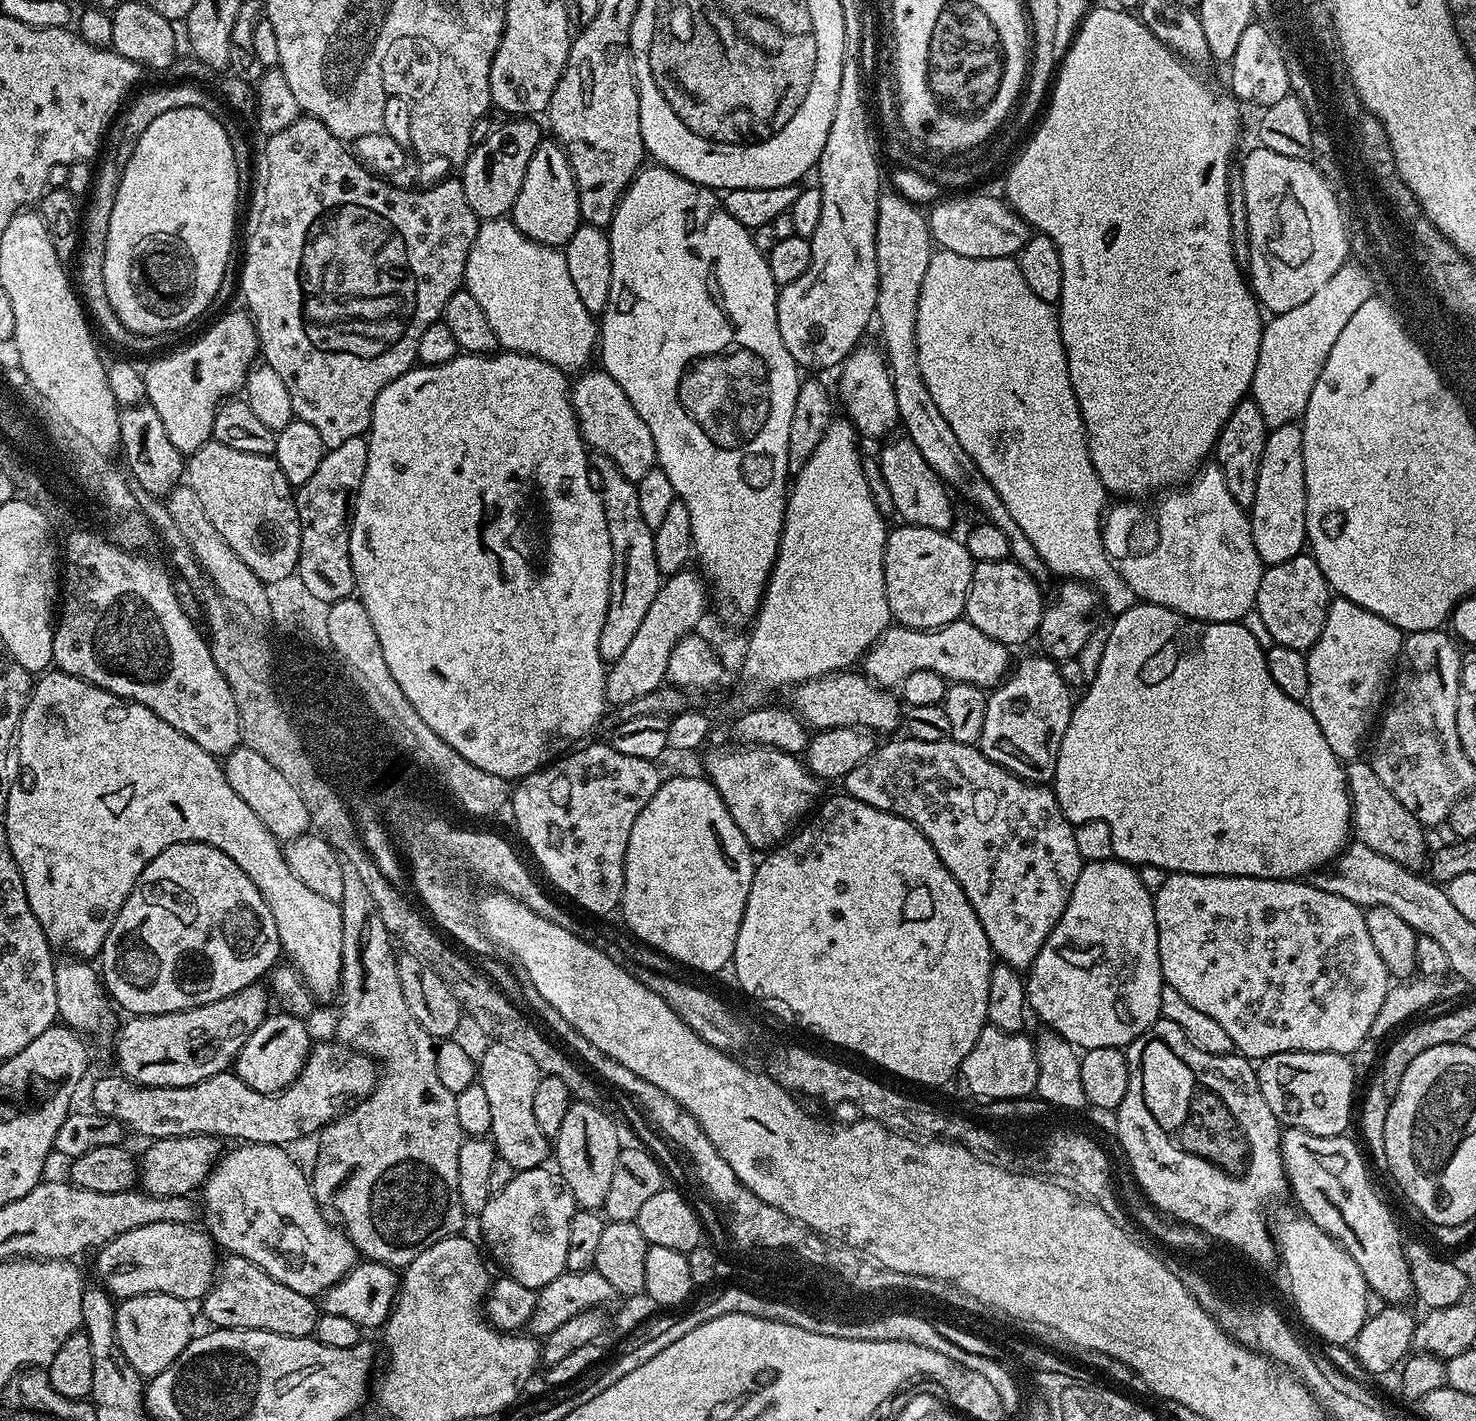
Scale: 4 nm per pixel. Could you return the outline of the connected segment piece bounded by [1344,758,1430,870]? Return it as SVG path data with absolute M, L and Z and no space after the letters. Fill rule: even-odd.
M1357 758L1347 761L1344 777L1348 780L1348 797L1352 800L1352 823L1350 828L1355 839L1361 844L1370 846L1370 850L1398 862L1404 868L1423 869L1426 864L1426 857L1430 852L1428 840L1424 837L1425 825L1420 824L1418 818L1414 818L1414 814L1410 814L1410 810L1406 810L1406 806L1402 806L1402 802L1398 802L1398 798L1394 798L1394 794L1390 794L1390 790L1386 790L1386 786L1382 786L1378 774L1374 774L1371 763L1367 759Z

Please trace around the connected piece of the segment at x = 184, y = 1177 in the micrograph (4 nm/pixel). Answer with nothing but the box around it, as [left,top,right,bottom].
[138,1136,222,1196]

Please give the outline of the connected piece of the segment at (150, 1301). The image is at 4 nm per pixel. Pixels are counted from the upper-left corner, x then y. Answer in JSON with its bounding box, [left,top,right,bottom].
[116,1292,194,1378]

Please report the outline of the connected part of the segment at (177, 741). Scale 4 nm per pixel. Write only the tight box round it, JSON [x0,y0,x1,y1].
[2,670,342,1001]

